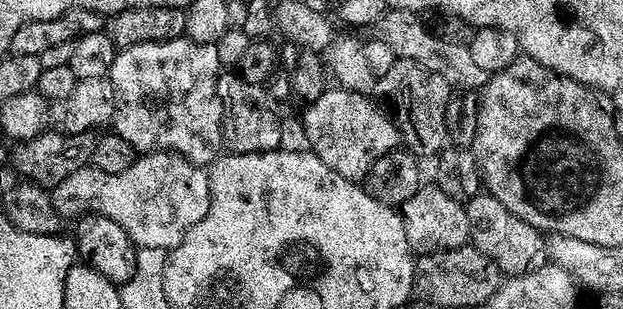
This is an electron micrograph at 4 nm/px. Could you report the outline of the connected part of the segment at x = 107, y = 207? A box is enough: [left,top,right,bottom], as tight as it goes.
[51,152,210,251]

